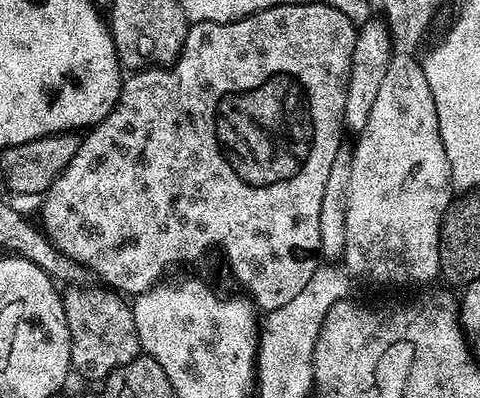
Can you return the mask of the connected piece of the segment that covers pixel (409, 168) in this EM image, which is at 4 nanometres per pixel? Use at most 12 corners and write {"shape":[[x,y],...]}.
{"shape":[[394,53],[357,134],[342,263],[440,275],[451,167],[423,65]]}

